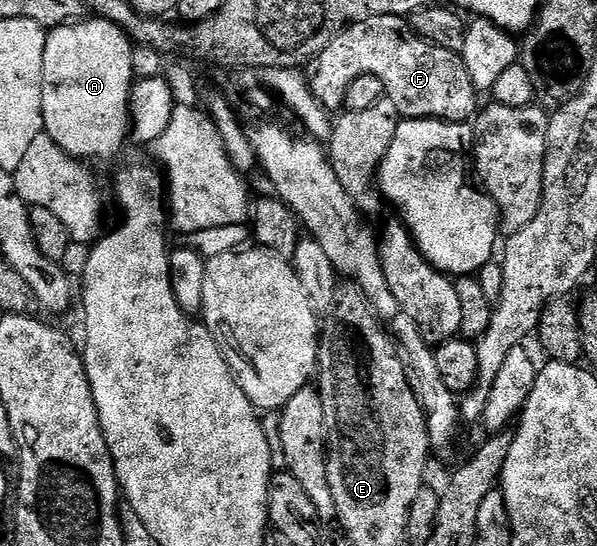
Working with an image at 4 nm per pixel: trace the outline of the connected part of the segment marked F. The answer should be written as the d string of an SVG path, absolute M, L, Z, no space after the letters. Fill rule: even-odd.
M401 16L385 18L369 18L365 22L350 24L340 36L333 38L329 46L313 61L315 69L309 72L311 93L329 110L344 107L347 91L353 78L361 78L361 74L373 74L381 78L386 99L397 102L400 117L409 120L446 120L448 122L467 122L476 115L475 96L477 89L473 86L473 78L469 78L469 70L465 70L462 55L450 52L413 31L410 23Z

